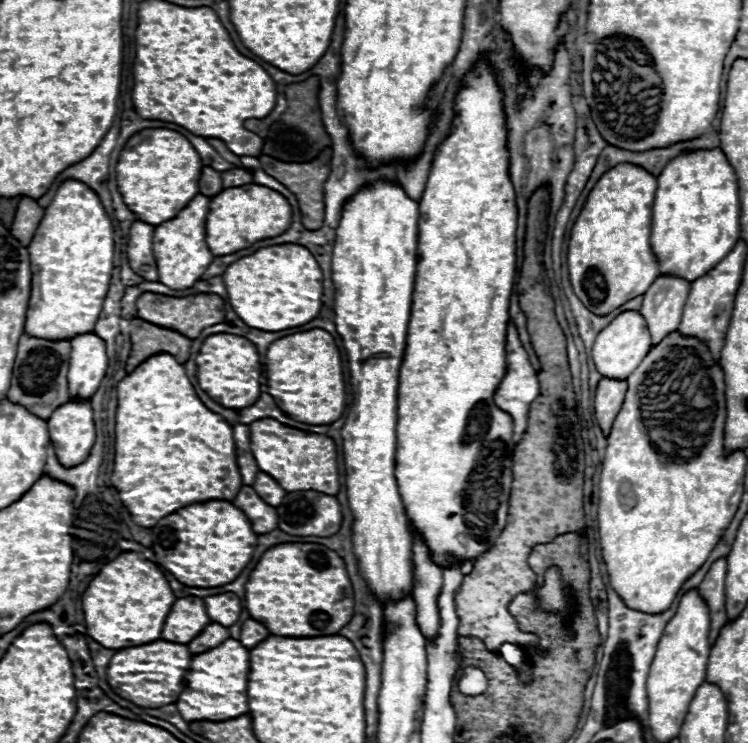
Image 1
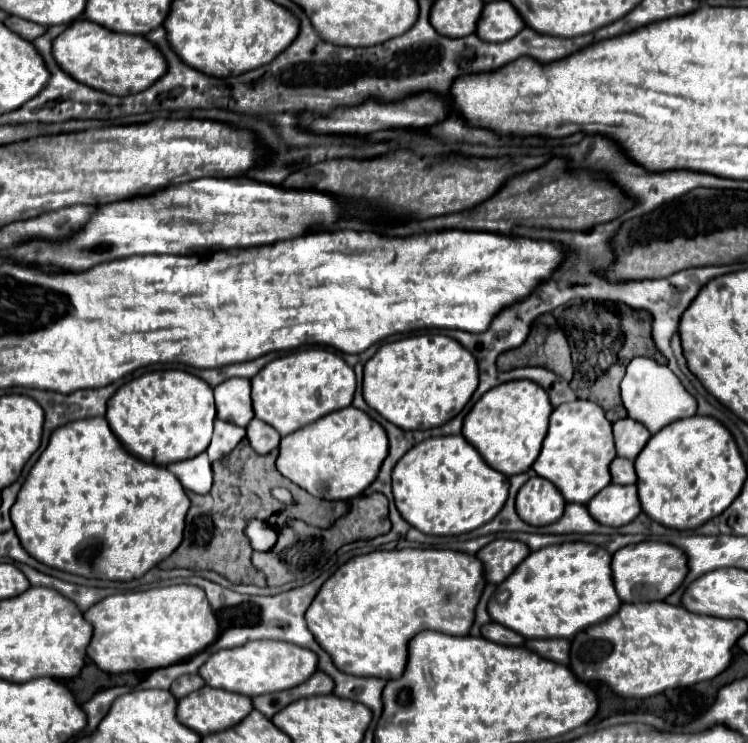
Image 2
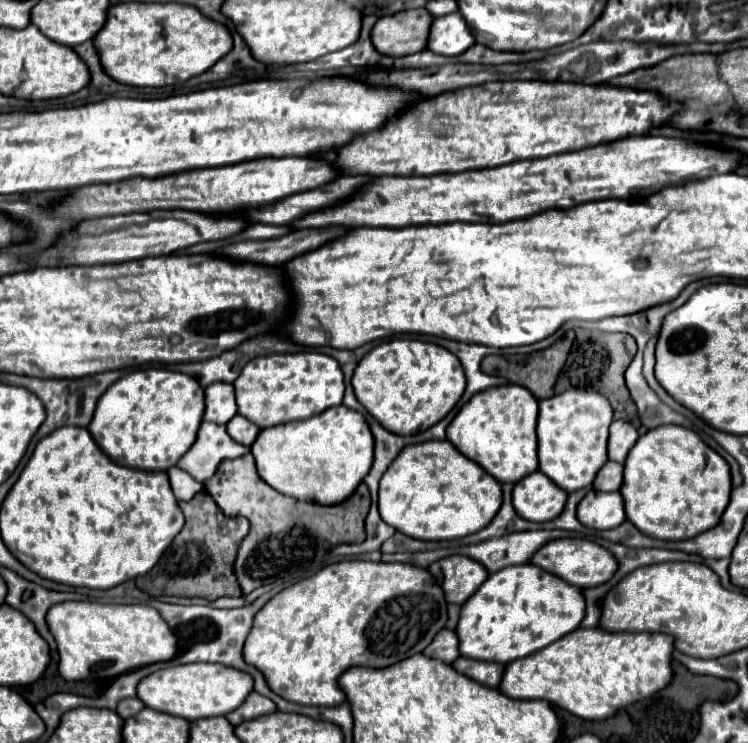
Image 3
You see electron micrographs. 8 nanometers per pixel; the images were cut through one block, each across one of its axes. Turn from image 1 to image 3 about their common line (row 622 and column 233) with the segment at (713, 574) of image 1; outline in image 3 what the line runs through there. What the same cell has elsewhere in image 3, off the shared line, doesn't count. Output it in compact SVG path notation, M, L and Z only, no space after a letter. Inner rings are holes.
M252 692L252 694L246 698L246 702L244 702L240 708L236 708L234 712L230 712L226 718L228 718L234 726L238 726L238 724L242 724L242 722L246 722L246 720L254 720L254 718L264 716L264 714L270 714L270 712L276 712L276 704L274 704L270 698L260 696L258 692Z

